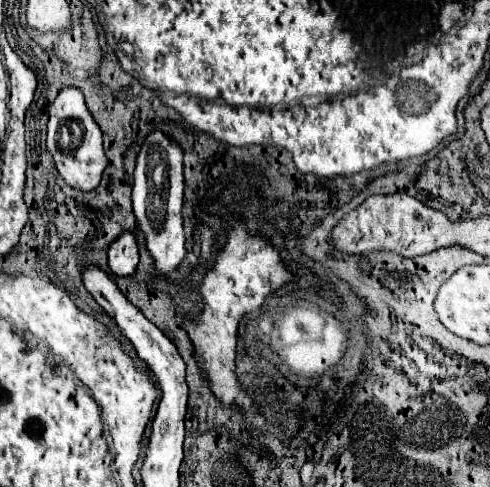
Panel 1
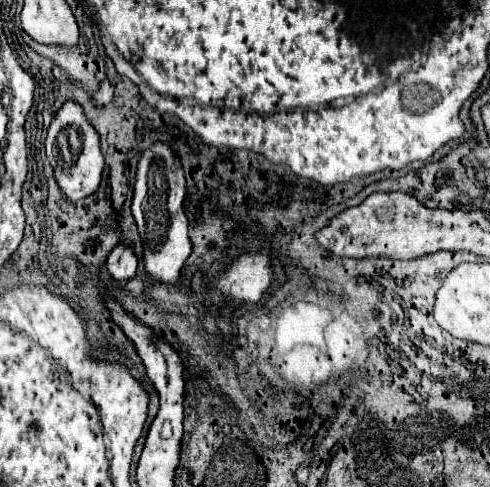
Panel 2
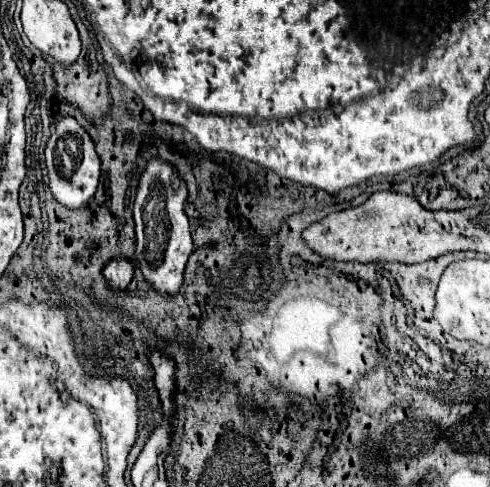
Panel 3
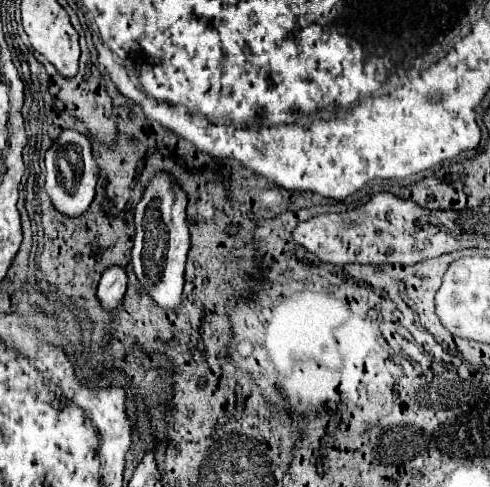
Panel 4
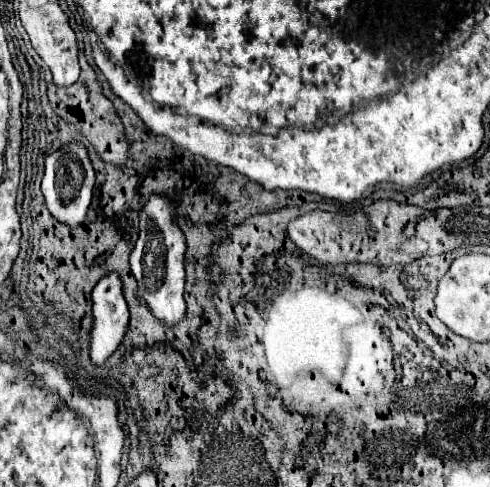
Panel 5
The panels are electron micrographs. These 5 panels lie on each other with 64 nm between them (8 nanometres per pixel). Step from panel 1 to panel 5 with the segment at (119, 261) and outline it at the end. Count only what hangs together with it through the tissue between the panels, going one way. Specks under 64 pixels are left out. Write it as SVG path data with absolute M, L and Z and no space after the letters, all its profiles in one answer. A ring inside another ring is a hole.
M118 274L104 276L96 284L96 288L92 292L92 318L94 318L94 322L92 322L92 332L90 332L90 360L94 366L102 366L122 344L122 340L128 332L128 322L130 322L128 306L122 296L122 286L120 286Z

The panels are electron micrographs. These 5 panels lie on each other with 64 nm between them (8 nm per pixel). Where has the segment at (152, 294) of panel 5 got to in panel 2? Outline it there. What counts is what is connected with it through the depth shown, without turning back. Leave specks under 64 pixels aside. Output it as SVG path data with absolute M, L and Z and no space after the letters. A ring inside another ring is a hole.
M154 144L142 154L138 162L132 214L142 238L142 258L146 274L164 284L176 284L182 266L192 252L192 242L188 238L188 218L184 216L184 198L186 180L178 158L168 146Z

